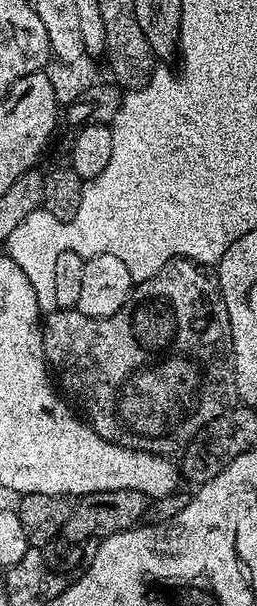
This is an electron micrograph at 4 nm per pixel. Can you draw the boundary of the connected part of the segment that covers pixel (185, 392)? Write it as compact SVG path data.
M174 258L168 264L164 264L164 268L160 268L160 272L156 272L156 276L152 276L147 282L137 283L131 289L130 298L127 300L126 305L120 308L120 312L116 312L108 318L89 318L81 314L76 308L54 308L47 313L51 313L47 318L45 315L42 322L42 347L46 353L49 369L56 379L57 385L71 399L74 397L78 401L79 407L77 406L77 409L81 411L85 421L100 437L109 442L115 442L118 446L124 446L128 450L143 450L149 454L178 456L186 449L186 445L188 445L191 438L195 438L212 420L216 420L227 414L229 410L234 409L239 401L238 389L234 383L228 308L226 307L226 301L222 299L222 291L218 289L217 281L211 275L209 278L202 270L205 269L199 263L192 262L188 258Z

